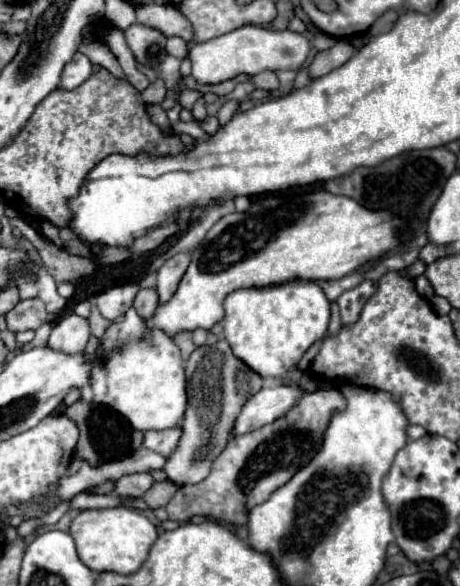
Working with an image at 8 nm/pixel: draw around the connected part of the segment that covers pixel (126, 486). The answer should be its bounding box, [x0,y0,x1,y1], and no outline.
[115,474,153,498]

